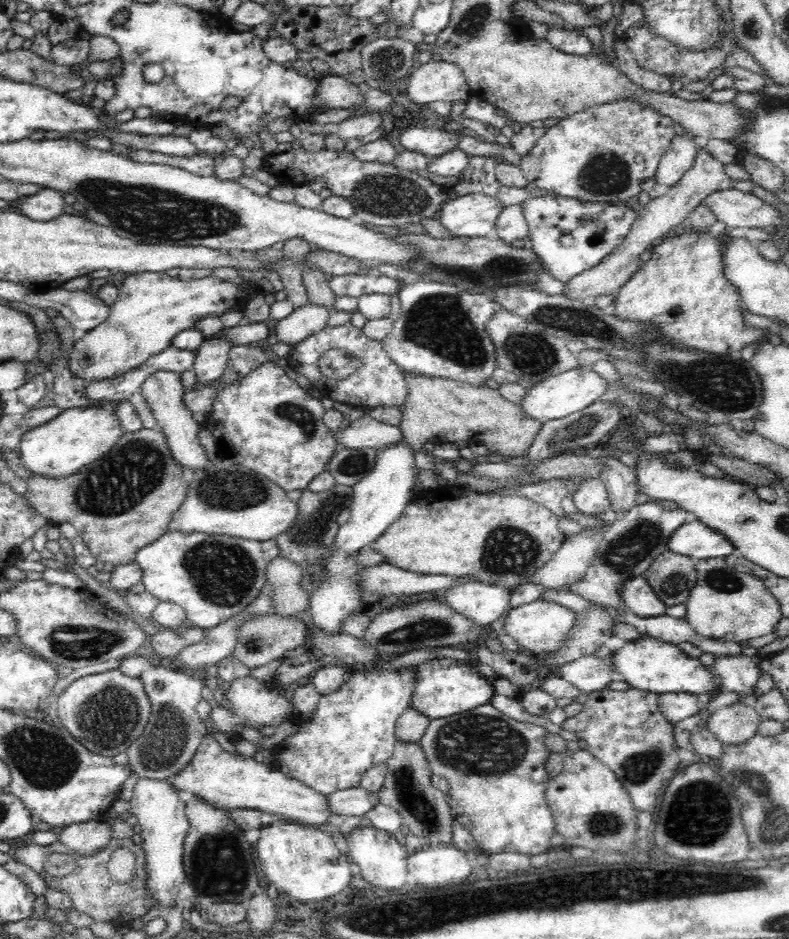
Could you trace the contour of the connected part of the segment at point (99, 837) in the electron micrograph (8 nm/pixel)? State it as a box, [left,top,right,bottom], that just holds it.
[58,817,112,856]

